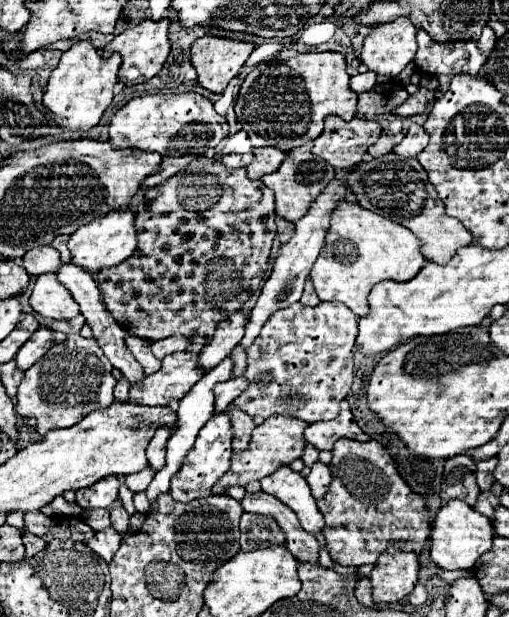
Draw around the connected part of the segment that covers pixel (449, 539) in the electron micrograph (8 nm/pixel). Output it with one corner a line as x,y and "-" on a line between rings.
449,500
441,506
435,516
431,532
431,558
443,570
471,570
477,558
493,546
493,526
491,522
477,514
469,504
461,500

